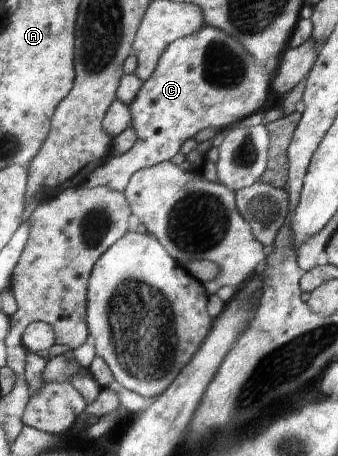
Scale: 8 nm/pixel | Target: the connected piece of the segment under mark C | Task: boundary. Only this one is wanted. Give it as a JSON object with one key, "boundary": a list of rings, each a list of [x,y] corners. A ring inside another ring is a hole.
{"boundary":[[[204,26],[198,33],[172,42],[160,57],[155,72],[146,82],[143,82],[143,89],[128,106],[132,114],[130,127],[134,128],[134,134],[136,134],[134,146],[120,156],[109,156],[90,174],[83,187],[107,186],[112,190],[124,192],[135,173],[140,169],[169,161],[180,151],[182,143],[194,138],[200,130],[213,128],[214,131],[219,132],[258,112],[264,106],[264,102],[267,102],[272,78],[273,75],[268,66],[260,64],[248,52],[246,46],[242,46],[240,42],[236,42],[236,38],[232,38],[226,31],[218,30],[216,27]]]}

